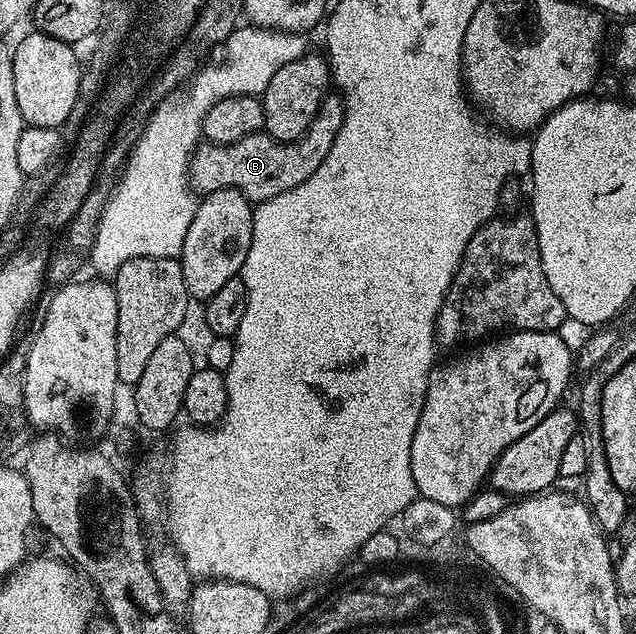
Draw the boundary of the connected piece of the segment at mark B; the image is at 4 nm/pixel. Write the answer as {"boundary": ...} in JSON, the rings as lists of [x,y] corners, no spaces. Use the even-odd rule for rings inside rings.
{"boundary":[[[329,95],[321,103],[321,112],[298,141],[277,141],[268,133],[252,133],[230,145],[198,144],[189,161],[188,183],[198,194],[220,189],[237,189],[251,203],[267,203],[291,187],[299,187],[327,159],[335,135],[345,118],[345,102],[340,96]]]}

